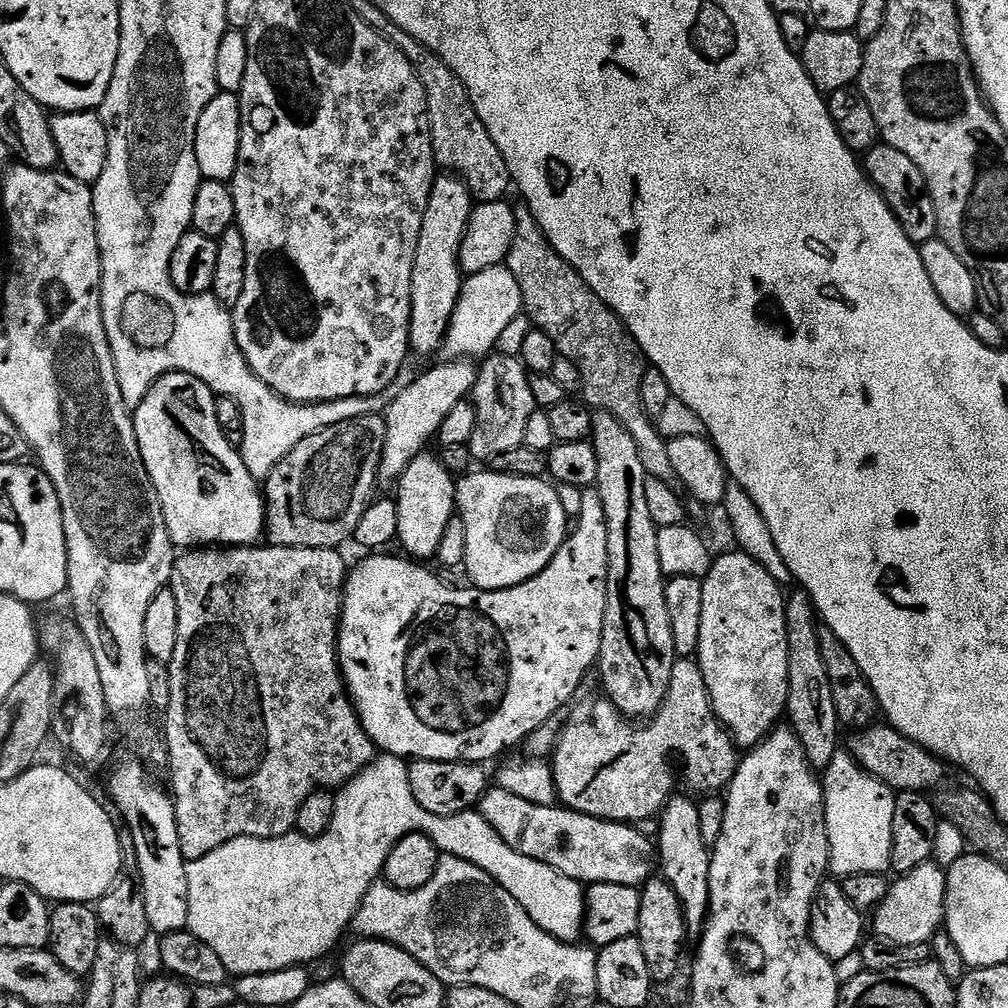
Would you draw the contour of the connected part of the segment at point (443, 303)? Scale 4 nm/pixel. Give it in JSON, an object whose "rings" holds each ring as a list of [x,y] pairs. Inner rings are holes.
{"rings":[[[455,174],[437,175],[430,190],[430,202],[422,218],[422,234],[418,234],[418,250],[414,254],[412,275],[412,326],[410,348],[420,356],[441,351],[444,337],[464,288],[465,273],[460,271],[460,247],[472,216],[472,191]]]}

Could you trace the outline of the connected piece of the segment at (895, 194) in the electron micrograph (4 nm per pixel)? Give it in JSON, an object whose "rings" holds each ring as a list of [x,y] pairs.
{"rings":[[[878,142],[863,153],[862,167],[872,185],[884,195],[884,201],[892,207],[892,213],[913,244],[919,246],[927,240],[937,239],[938,214],[922,178],[922,170],[918,170],[918,166],[914,166],[914,162],[910,162],[910,158],[902,154],[902,150],[894,150],[894,146]]]}

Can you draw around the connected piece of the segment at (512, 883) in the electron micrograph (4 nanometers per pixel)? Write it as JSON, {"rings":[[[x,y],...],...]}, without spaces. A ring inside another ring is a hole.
{"rings":[[[381,755],[339,789],[335,798],[332,824],[321,836],[243,836],[218,846],[218,850],[202,858],[187,861],[187,931],[206,942],[206,946],[210,946],[210,950],[222,958],[222,966],[226,966],[233,977],[270,974],[274,970],[308,966],[311,960],[322,959],[339,942],[340,935],[349,931],[363,896],[372,884],[381,879],[390,850],[394,850],[397,842],[411,832],[423,832],[429,836],[443,855],[457,856],[486,870],[486,874],[501,884],[510,898],[514,898],[514,902],[518,902],[518,906],[522,906],[522,910],[526,910],[526,914],[530,914],[530,918],[534,918],[534,922],[538,922],[546,934],[569,942],[581,939],[586,915],[585,885],[506,846],[506,842],[498,838],[494,828],[480,816],[479,811],[435,816],[422,810],[410,790],[408,764],[401,757]]]}

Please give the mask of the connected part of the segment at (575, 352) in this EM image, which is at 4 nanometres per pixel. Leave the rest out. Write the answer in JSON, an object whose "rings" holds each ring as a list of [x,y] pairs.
{"rings":[[[520,202],[515,205],[516,229],[514,246],[506,267],[514,274],[518,290],[522,290],[523,311],[539,331],[547,334],[556,344],[559,355],[564,356],[578,370],[584,379],[583,399],[587,407],[596,412],[609,412],[634,438],[642,466],[649,476],[662,482],[677,483],[674,466],[670,466],[668,440],[661,436],[654,420],[647,416],[642,404],[642,380],[646,369],[644,351],[638,347],[635,338],[624,327],[620,317],[606,306],[588,283],[554,250],[546,234],[538,226],[528,205]]]}

